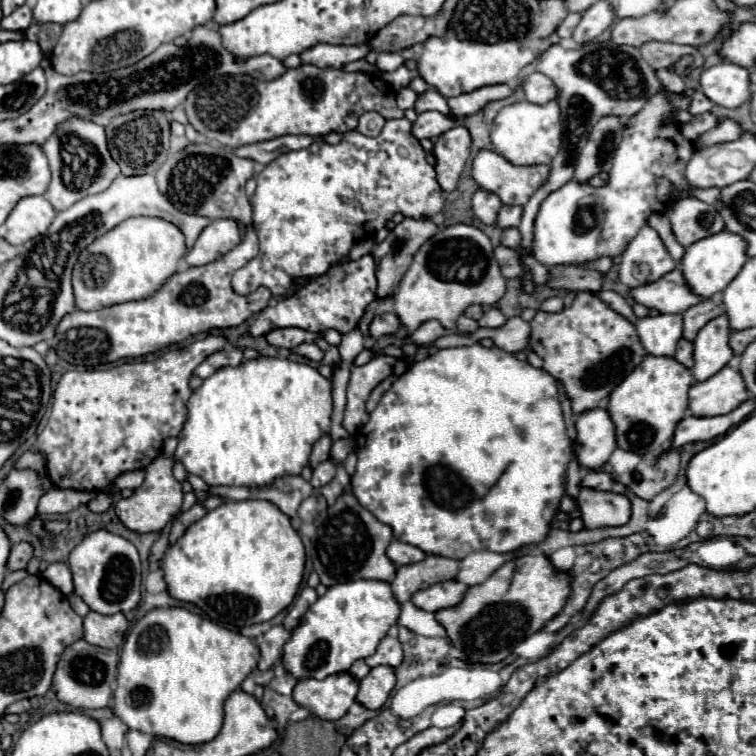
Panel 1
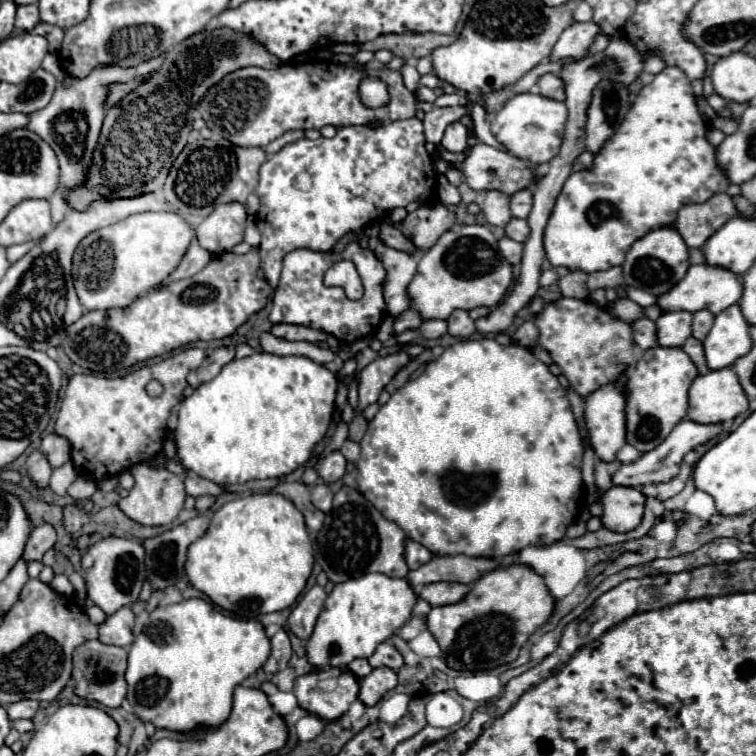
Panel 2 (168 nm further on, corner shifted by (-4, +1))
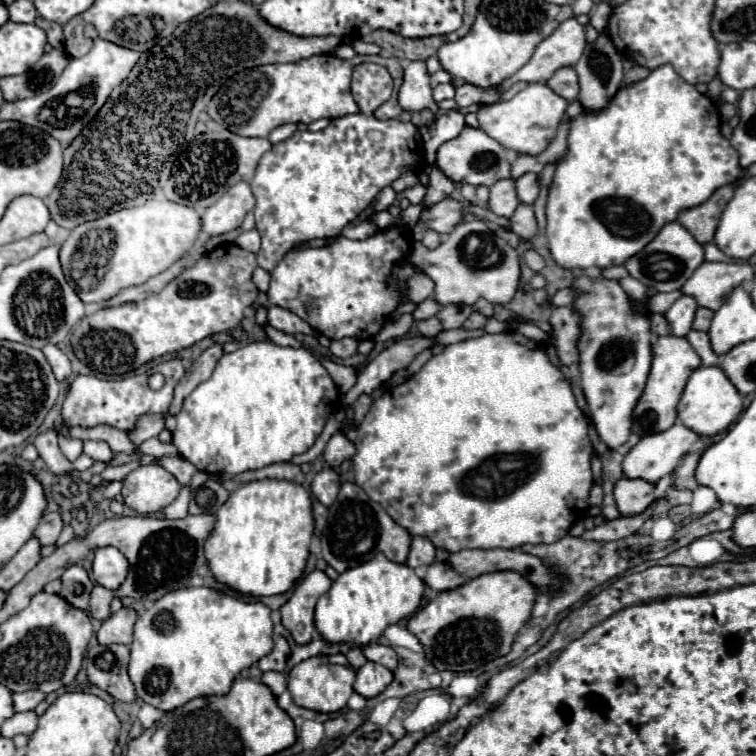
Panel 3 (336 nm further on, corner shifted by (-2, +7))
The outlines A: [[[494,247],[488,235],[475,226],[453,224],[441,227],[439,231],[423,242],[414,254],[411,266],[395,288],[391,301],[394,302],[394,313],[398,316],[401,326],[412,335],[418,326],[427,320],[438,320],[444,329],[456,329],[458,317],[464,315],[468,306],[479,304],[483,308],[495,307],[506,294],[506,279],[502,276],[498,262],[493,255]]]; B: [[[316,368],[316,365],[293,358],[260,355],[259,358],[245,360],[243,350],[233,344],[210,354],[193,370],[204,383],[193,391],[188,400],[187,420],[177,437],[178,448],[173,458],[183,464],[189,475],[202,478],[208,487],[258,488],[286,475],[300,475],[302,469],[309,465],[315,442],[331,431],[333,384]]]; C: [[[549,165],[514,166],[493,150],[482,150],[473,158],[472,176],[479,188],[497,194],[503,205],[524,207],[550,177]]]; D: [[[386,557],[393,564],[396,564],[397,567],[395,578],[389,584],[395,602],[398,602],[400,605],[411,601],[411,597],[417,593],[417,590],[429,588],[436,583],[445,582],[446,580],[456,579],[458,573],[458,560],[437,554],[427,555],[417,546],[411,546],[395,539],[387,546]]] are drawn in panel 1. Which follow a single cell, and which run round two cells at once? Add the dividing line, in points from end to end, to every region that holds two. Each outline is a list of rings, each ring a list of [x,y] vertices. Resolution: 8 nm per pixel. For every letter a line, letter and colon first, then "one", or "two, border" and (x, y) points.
A: one
B: two, border (244, 360), (238, 365), (218, 368), (203, 379)
C: one
D: two, border (427, 555), (420, 561), (396, 566)

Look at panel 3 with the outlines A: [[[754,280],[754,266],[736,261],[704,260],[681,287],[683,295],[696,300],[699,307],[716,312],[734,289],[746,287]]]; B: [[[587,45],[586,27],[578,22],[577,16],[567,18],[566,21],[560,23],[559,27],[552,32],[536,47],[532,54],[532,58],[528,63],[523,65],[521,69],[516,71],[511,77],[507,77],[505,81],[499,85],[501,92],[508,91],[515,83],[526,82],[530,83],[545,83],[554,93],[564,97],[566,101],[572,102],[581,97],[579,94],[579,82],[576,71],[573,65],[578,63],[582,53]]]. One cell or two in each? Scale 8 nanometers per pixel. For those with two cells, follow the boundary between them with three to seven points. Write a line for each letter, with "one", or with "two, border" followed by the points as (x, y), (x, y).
A: one
B: two, border (572, 66), (561, 66), (544, 82)

